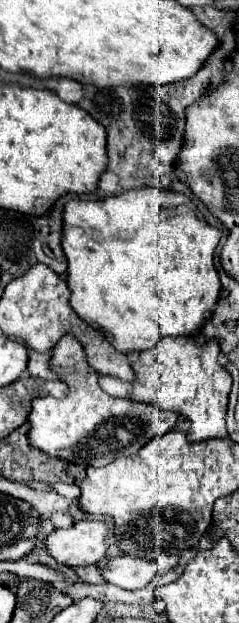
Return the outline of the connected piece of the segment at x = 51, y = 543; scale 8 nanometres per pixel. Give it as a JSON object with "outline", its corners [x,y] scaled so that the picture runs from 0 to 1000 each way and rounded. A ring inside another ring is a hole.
{"outline":[[[331,835],[289,848],[222,851],[188,864],[188,886],[247,905],[322,912],[406,905],[439,896],[448,841],[406,835]]]}

